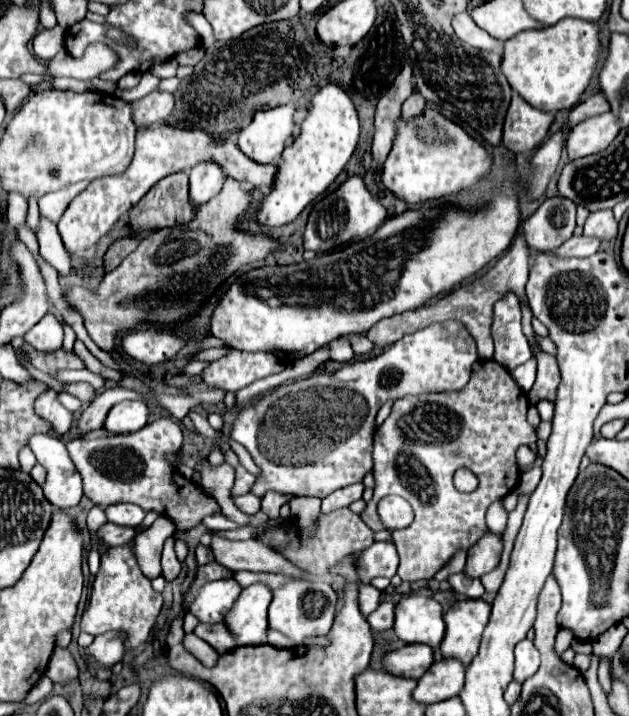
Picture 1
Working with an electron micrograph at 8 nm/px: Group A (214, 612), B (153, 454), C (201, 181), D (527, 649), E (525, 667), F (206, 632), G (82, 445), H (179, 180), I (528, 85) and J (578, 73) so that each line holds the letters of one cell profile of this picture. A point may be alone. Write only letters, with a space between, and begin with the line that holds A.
A
B G
C
D E
F
H
I J

